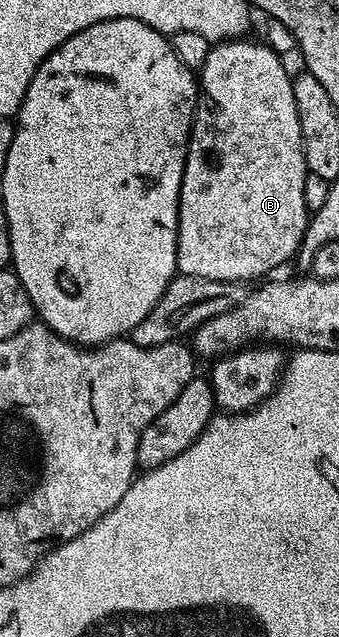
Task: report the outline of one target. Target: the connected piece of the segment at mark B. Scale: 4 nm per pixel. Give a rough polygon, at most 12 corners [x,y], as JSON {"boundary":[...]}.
{"boundary":[[215,44],[178,200],[178,273],[295,260],[308,172],[292,73]]}

